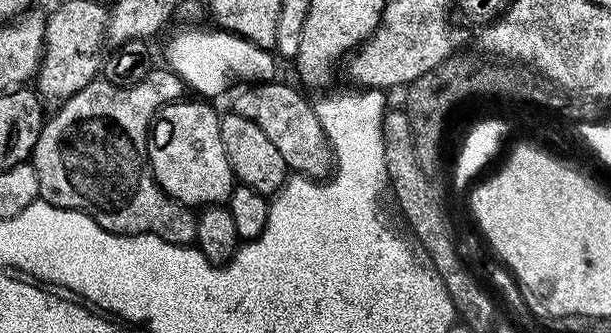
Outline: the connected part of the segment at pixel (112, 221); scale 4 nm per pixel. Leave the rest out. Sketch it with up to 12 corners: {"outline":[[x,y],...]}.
{"outline":[[174,68],[89,82],[33,164],[52,209],[187,247],[196,214],[147,160]]}

